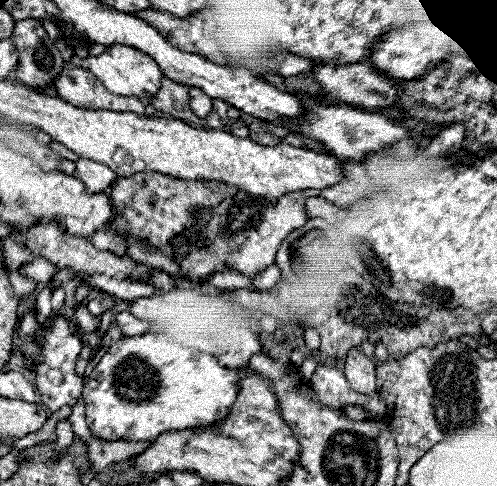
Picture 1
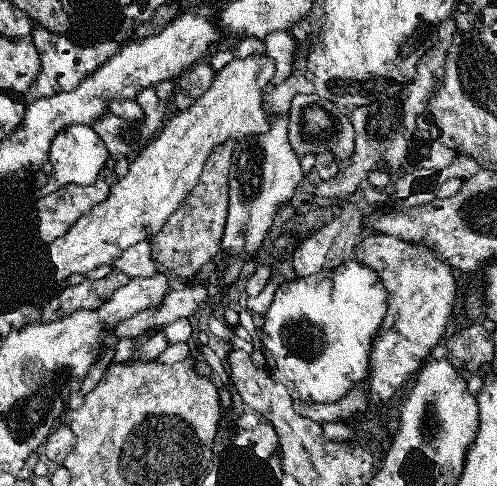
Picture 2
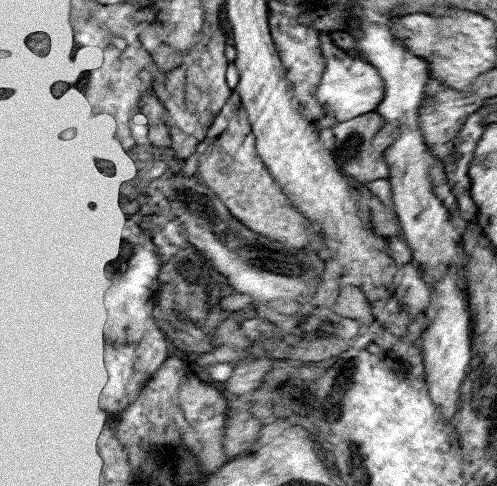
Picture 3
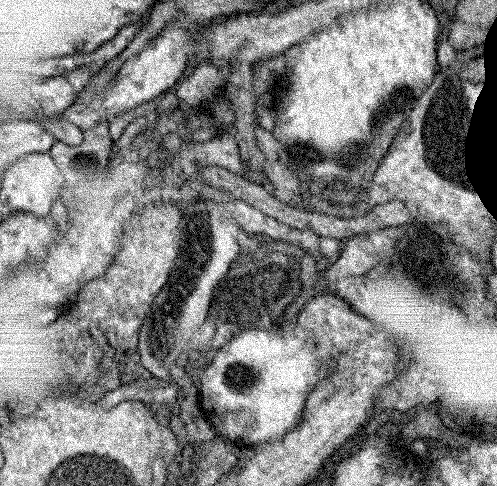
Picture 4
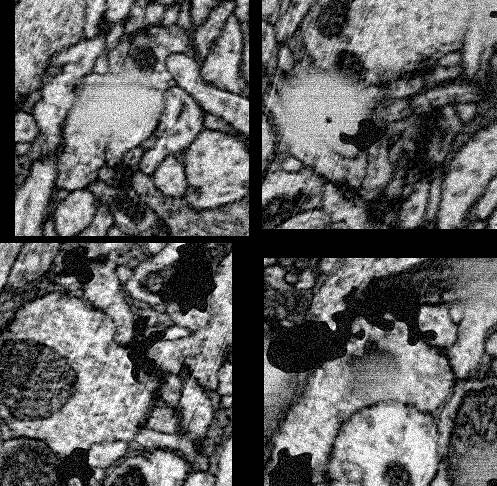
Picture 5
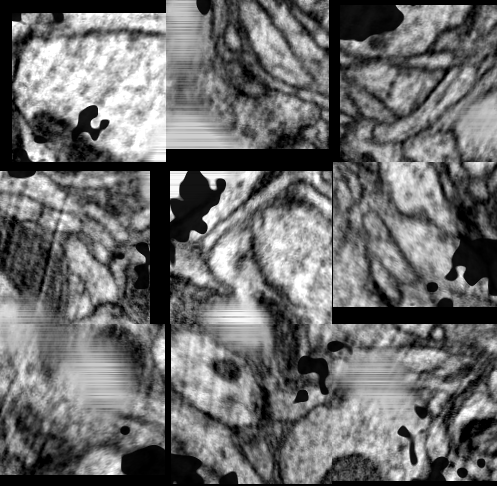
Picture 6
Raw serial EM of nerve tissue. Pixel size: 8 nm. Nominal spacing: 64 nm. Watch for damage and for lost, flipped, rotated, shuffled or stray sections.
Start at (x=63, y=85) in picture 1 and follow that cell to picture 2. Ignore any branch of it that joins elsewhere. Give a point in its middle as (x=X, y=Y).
(x=59, y=211)

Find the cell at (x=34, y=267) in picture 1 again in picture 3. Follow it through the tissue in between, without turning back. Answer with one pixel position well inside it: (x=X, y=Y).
(x=158, y=137)

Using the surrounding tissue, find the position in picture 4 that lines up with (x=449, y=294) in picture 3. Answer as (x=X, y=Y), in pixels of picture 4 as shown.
(x=196, y=47)

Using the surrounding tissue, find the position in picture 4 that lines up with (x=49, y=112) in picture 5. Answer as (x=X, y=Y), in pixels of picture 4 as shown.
(x=52, y=282)

